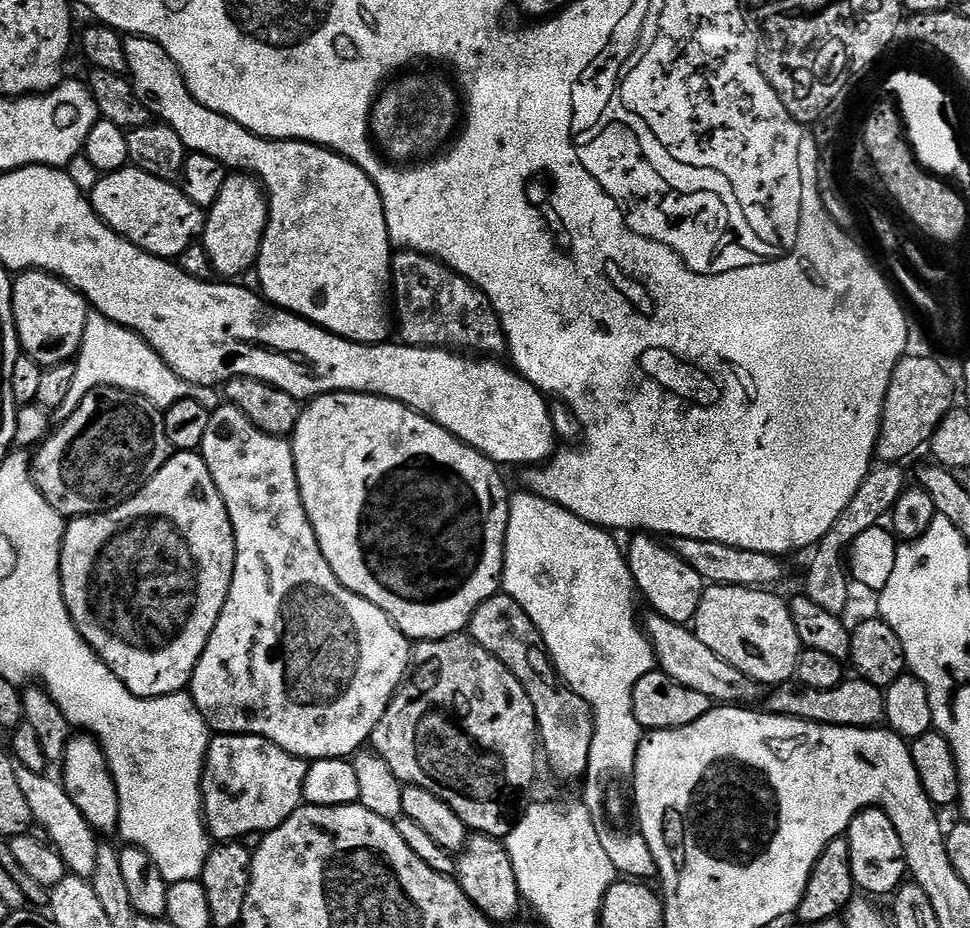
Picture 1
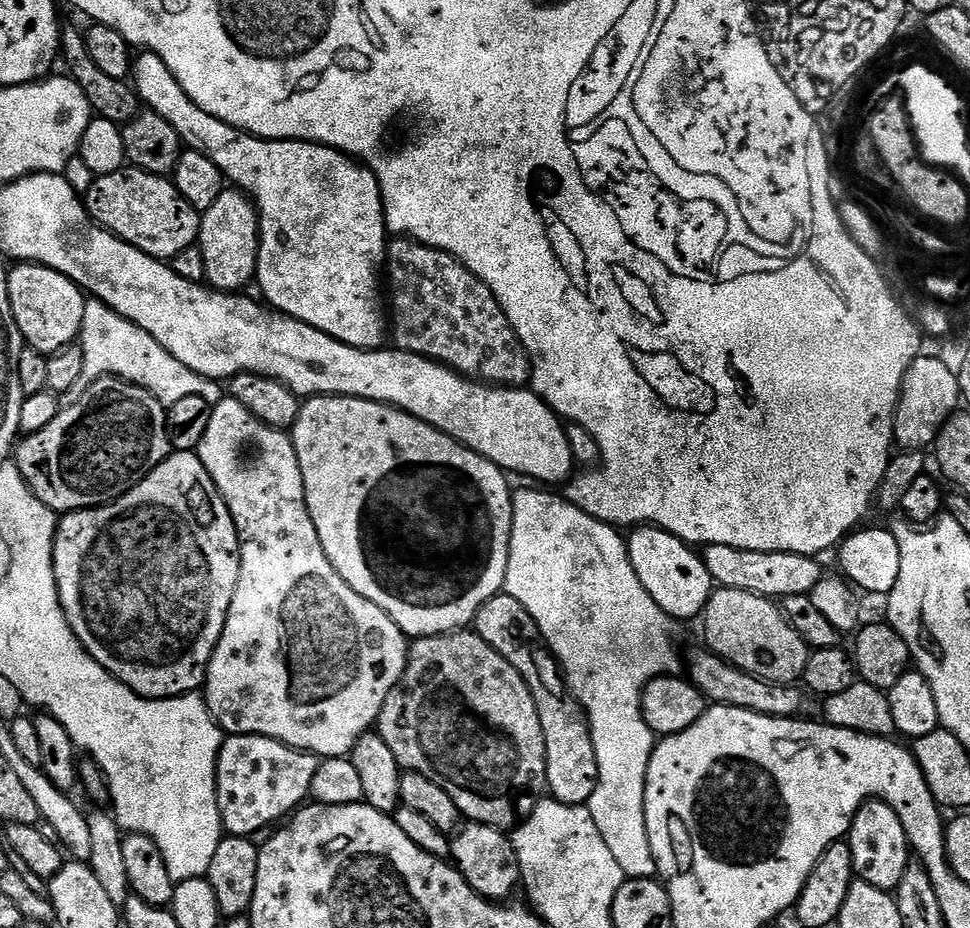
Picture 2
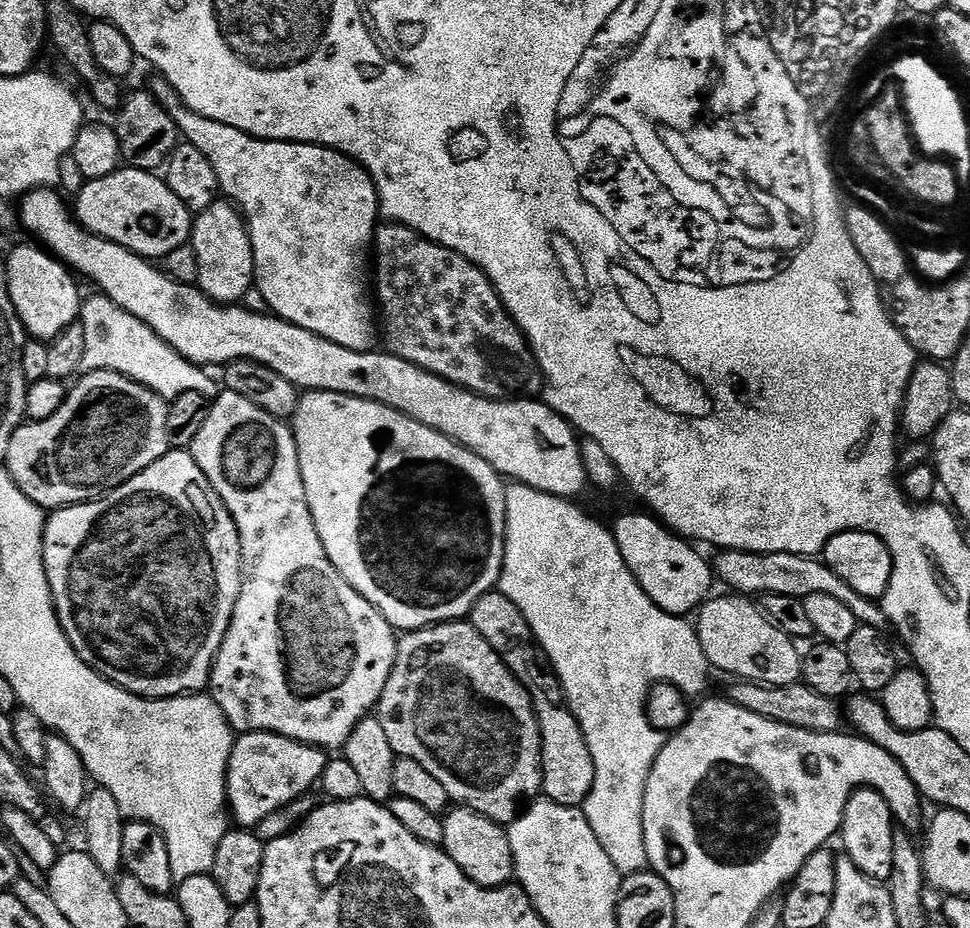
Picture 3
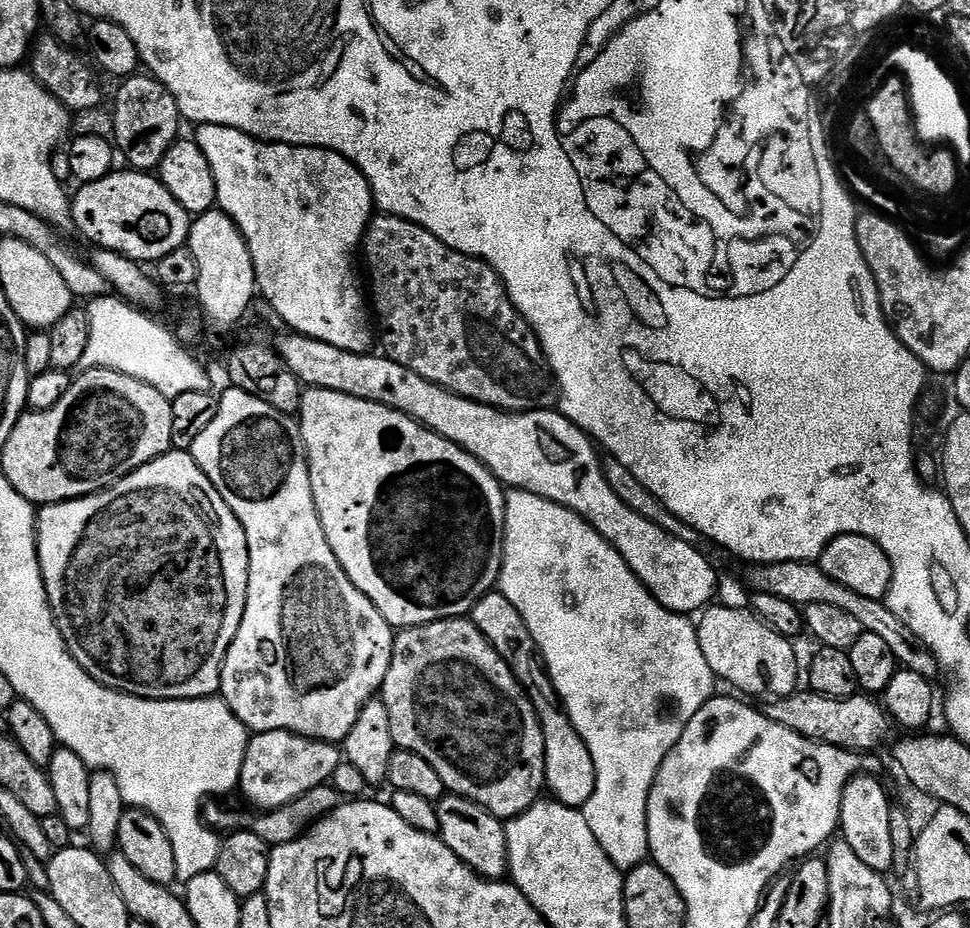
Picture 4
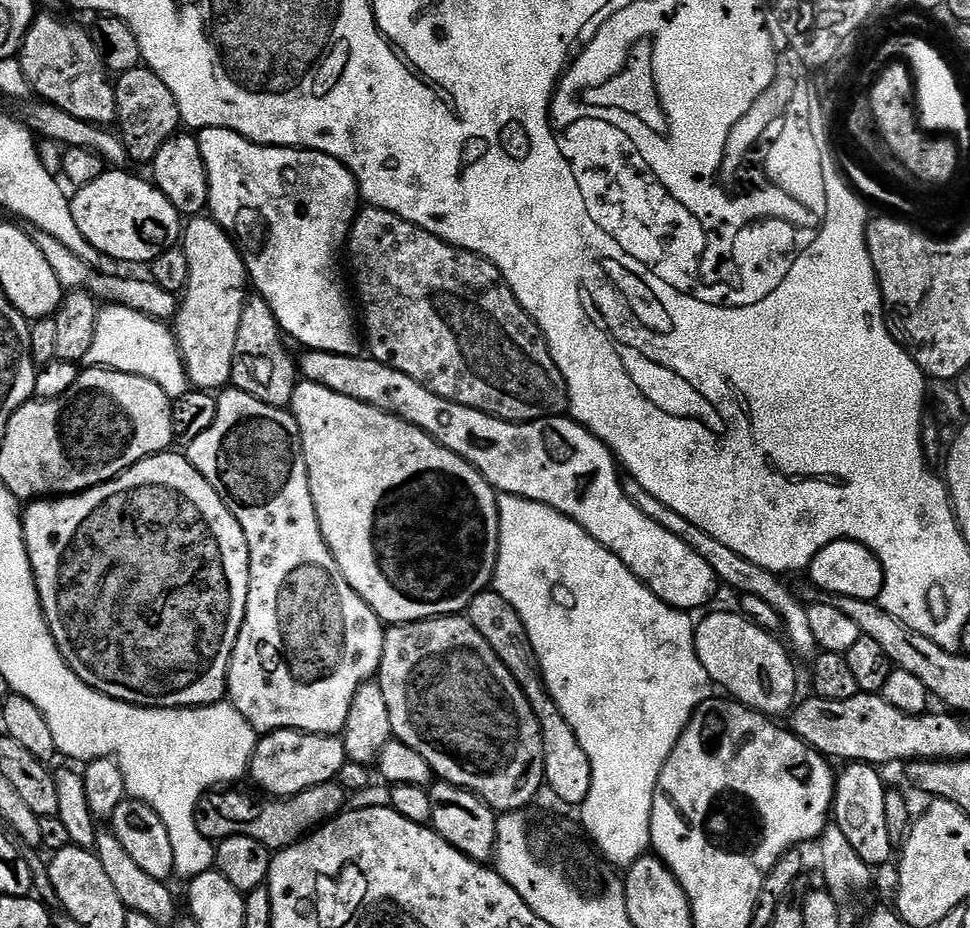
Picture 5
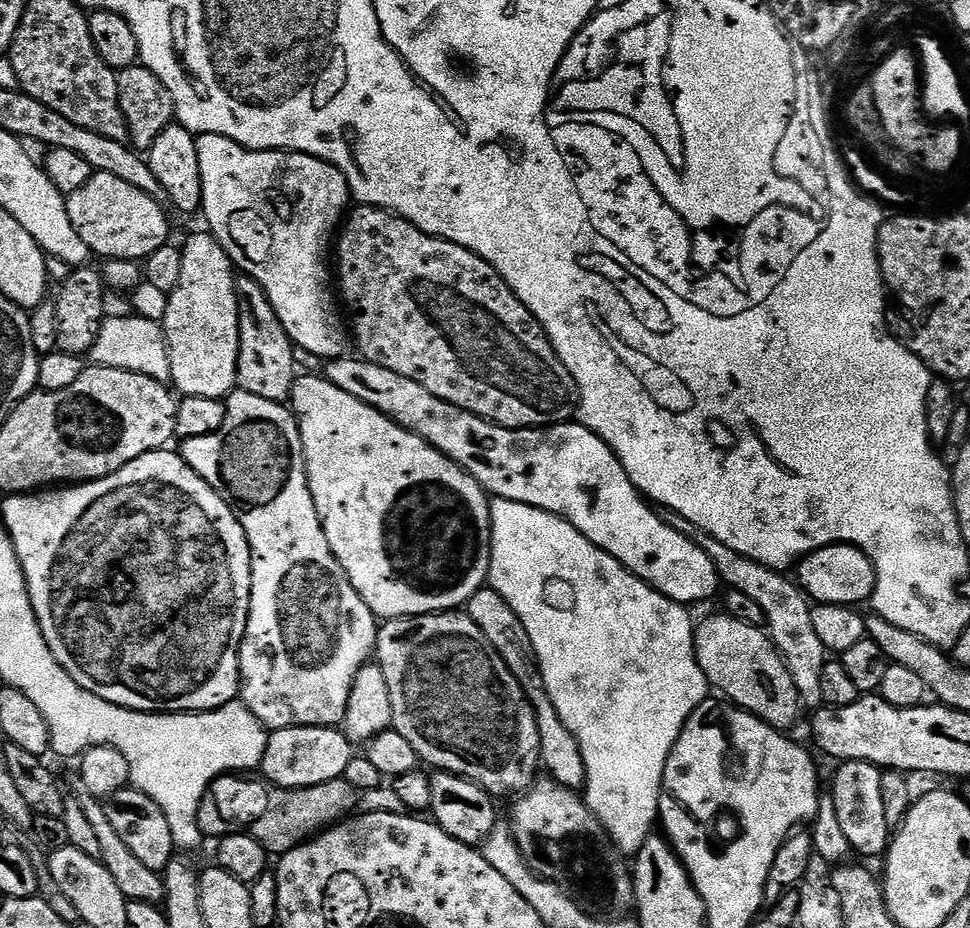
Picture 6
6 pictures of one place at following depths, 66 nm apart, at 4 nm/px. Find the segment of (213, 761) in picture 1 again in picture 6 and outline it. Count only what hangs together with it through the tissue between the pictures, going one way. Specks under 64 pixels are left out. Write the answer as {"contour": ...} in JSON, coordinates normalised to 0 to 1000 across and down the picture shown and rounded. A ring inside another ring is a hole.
{"contour":[[[304,780],[301,784],[284,786],[277,792],[267,831],[272,832],[271,839],[277,846],[286,845],[286,850],[319,849],[332,843],[352,839],[364,814],[365,804],[355,794],[349,783],[325,784]]]}

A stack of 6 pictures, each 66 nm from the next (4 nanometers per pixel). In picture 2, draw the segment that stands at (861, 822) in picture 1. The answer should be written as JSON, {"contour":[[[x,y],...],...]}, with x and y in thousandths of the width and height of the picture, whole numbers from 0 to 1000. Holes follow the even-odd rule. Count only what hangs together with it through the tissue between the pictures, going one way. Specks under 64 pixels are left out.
{"contour":[[[908,862],[892,864],[878,884],[872,908],[878,917],[878,939],[886,947],[897,955],[905,955],[911,961],[920,961],[926,950],[930,950],[930,942],[938,930],[938,915],[934,894],[930,894],[926,877],[922,877],[915,866],[909,865]]]}

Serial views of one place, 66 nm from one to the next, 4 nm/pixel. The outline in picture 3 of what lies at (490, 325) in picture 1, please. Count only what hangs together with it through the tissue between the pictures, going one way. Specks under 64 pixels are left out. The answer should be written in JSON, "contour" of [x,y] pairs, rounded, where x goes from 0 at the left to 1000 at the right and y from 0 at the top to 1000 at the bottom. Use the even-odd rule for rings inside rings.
{"contour":[[[396,239],[388,247],[388,258],[386,260],[386,284],[388,280],[388,297],[386,293],[386,319],[390,324],[390,336],[394,342],[394,371],[404,383],[447,403],[465,414],[471,414],[474,418],[485,420],[494,427],[500,427],[506,431],[534,431],[537,429],[553,429],[562,421],[563,411],[560,401],[557,400],[557,391],[553,389],[548,375],[544,372],[544,366],[540,363],[540,357],[532,350],[532,344],[520,332],[520,327],[515,324],[515,318],[509,313],[505,300],[489,282],[476,278],[468,269],[460,265],[440,259],[435,252],[423,248],[413,241]]]}

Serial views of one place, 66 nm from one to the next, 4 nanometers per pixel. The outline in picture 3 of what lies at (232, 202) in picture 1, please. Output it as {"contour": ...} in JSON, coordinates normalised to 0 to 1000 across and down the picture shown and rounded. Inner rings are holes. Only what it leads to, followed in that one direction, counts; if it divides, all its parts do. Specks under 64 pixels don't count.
{"contour":[[[228,213],[201,234],[196,260],[200,274],[204,274],[204,295],[207,315],[227,330],[239,330],[251,324],[264,300],[260,262],[256,244],[242,220]]]}

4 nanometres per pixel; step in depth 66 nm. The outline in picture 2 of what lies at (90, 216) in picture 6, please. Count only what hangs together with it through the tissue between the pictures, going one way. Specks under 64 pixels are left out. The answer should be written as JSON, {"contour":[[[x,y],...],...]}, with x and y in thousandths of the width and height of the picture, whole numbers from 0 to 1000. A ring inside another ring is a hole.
{"contour":[[[132,179],[118,188],[100,190],[94,196],[91,211],[89,207],[91,231],[123,259],[170,282],[203,262],[207,230],[188,213],[176,193]]]}

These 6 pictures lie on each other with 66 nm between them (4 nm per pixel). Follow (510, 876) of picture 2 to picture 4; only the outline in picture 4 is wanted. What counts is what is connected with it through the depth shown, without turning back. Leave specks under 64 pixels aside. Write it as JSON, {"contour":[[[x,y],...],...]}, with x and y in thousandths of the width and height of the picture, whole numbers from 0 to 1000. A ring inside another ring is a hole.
{"contour":[[[459,857],[457,862],[448,863],[452,873],[452,886],[455,905],[480,933],[485,933],[494,944],[502,948],[514,948],[525,943],[524,938],[524,908],[522,907],[521,885],[505,877],[503,872],[495,866],[485,864],[475,858]]]}

